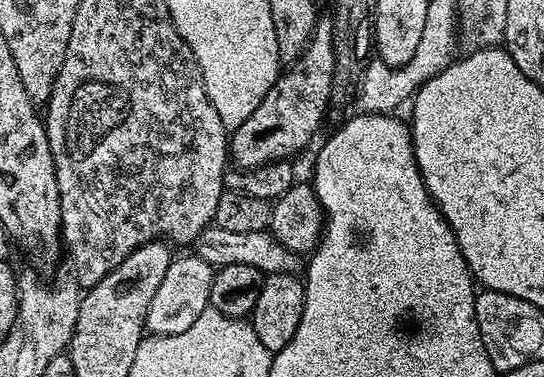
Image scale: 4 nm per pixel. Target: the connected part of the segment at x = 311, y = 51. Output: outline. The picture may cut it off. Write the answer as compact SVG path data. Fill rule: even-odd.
M319 17L312 29L308 45L296 62L289 64L268 89L264 101L256 105L252 117L244 125L233 128L228 139L228 155L238 169L253 169L266 163L289 160L290 155L302 151L314 139L326 106L331 106L333 93L333 69L336 57L333 51L333 18Z

